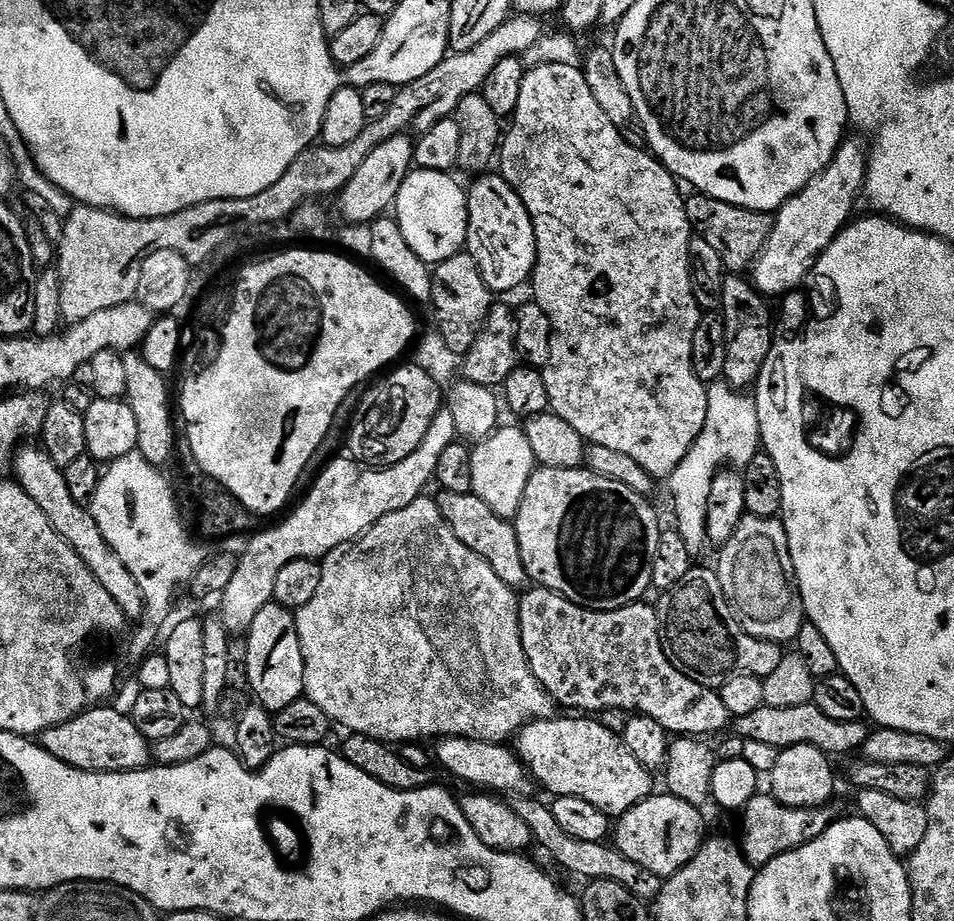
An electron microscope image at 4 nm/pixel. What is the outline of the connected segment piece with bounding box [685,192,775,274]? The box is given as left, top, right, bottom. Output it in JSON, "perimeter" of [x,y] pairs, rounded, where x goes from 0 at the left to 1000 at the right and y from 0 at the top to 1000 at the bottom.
{"perimeter":[[[726,210],[718,216],[718,224],[721,240],[725,243],[731,255],[737,255],[739,261],[749,270],[760,291],[767,298],[781,296],[788,287],[791,286],[794,278],[798,274],[799,267],[805,262],[812,243],[812,236],[804,230],[790,230],[784,226],[771,225],[765,220],[759,220],[753,216],[746,216],[738,210]]]}

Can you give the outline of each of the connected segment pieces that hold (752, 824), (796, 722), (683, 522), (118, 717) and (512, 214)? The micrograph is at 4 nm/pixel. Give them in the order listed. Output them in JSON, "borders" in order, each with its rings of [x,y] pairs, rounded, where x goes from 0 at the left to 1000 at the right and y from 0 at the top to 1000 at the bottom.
{"borders":[[[[794,862],[779,878],[780,916],[778,924],[784,937],[789,940],[806,938],[811,932],[824,927],[830,921],[839,921],[857,910],[876,889],[875,872],[869,871],[863,877],[826,877],[818,873],[808,862]]],[[[853,763],[841,767],[816,767],[814,769],[796,769],[790,775],[773,777],[769,782],[769,795],[773,799],[780,800],[781,805],[792,808],[802,808],[808,814],[841,810],[848,808],[862,814],[869,823],[889,821],[892,817],[905,813],[910,805],[912,790],[906,782],[895,784],[874,784],[874,780],[866,780],[862,771]]],[[[743,416],[740,460],[736,463],[736,471],[732,471],[719,497],[711,502],[711,506],[698,521],[701,532],[704,533],[704,547],[709,550],[706,572],[715,588],[719,588],[719,597],[726,606],[733,605],[733,599],[742,591],[740,549],[744,541],[744,528],[748,528],[748,519],[764,506],[771,510],[779,509],[798,486],[791,433],[779,425],[766,421],[764,417]]],[[[96,767],[91,771],[79,776],[74,782],[70,782],[69,784],[65,784],[61,788],[57,788],[52,793],[48,793],[44,797],[44,811],[52,818],[57,823],[61,823],[61,827],[69,827],[73,832],[78,832],[82,836],[86,836],[87,838],[144,838],[146,834],[154,834],[156,833],[157,826],[159,825],[159,814],[157,811],[157,806],[150,799],[145,793],[145,788],[140,788],[140,784],[138,783],[137,776],[125,773],[122,769],[105,769],[109,767]]],[[[503,189],[490,205],[491,215],[491,260],[488,271],[501,284],[501,293],[509,306],[509,311],[517,319],[537,317],[544,308],[555,307],[558,290],[562,288],[562,255],[560,241],[556,241],[556,232],[543,215],[543,211],[535,202],[535,198],[527,195],[522,189]]]]}

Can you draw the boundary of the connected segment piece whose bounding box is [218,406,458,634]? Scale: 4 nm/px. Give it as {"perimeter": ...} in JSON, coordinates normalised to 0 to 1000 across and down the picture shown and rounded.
{"perimeter":[[[465,441],[455,458],[451,458],[442,484],[438,484],[430,497],[421,497],[421,502],[413,506],[388,508],[368,497],[352,497],[339,505],[336,512],[340,514],[328,523],[323,540],[310,553],[305,553],[306,561],[270,579],[257,593],[256,600],[251,600],[245,625],[229,647],[229,668],[237,685],[241,688],[259,687],[270,664],[286,653],[287,632],[302,608],[334,609],[354,593],[374,586],[397,565],[405,562],[405,558],[413,558],[413,554],[421,554],[430,549],[430,545],[441,542],[445,537],[444,529],[454,524],[468,484],[479,481],[479,478],[476,453]]]}

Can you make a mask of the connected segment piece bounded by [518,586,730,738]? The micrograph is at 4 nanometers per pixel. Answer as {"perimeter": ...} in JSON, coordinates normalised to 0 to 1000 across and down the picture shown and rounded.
{"perimeter":[[[558,636],[544,648],[543,675],[547,706],[556,727],[586,768],[588,764],[591,769],[605,769],[608,775],[626,775],[647,769],[657,775],[686,780],[686,784],[713,801],[746,801],[749,795],[758,796],[762,786],[764,789],[765,779],[757,767],[754,750],[719,736],[702,716],[694,698],[690,667],[682,655],[668,654],[648,662],[624,664],[597,654],[575,638]]]}

